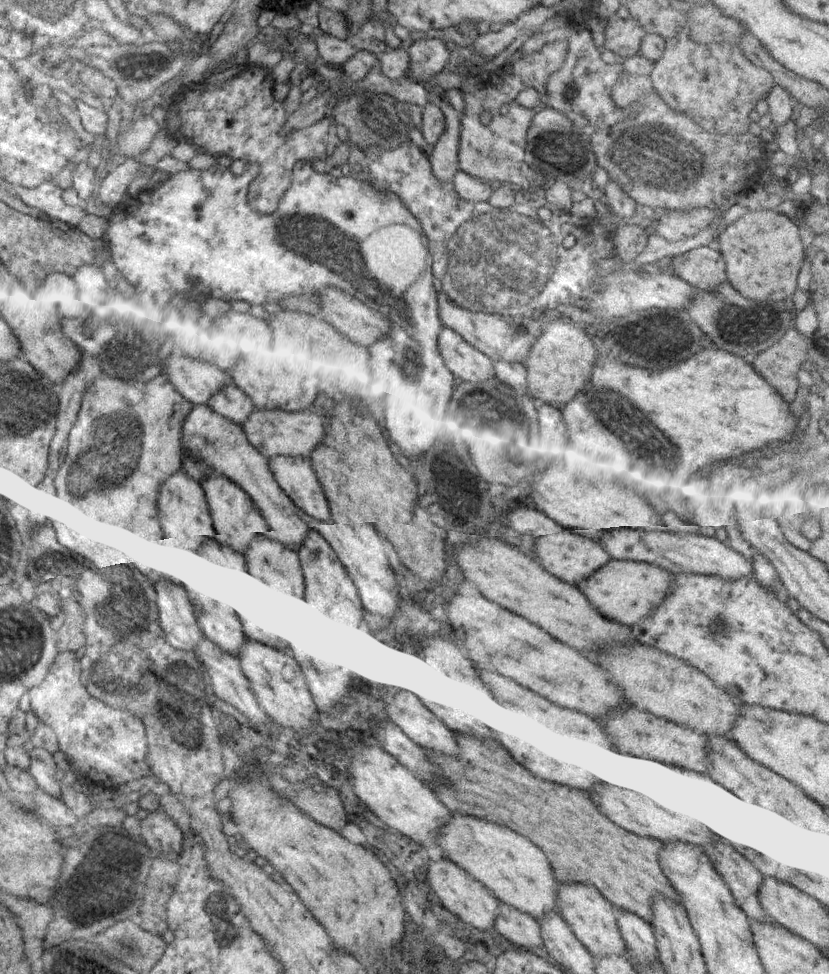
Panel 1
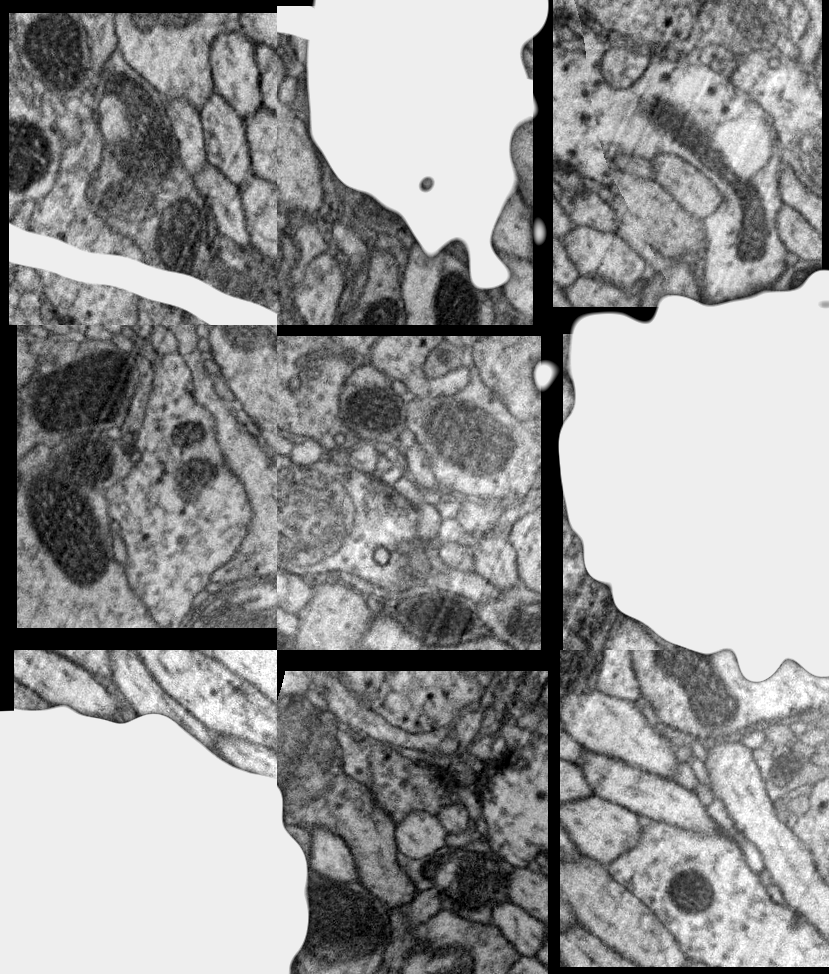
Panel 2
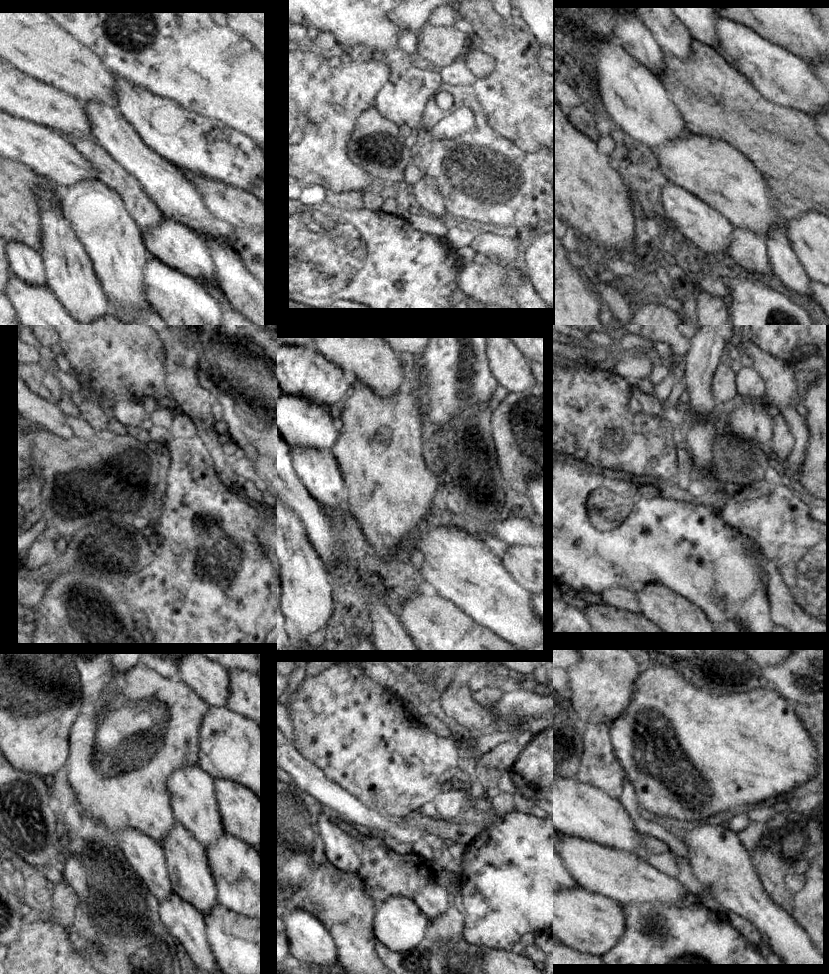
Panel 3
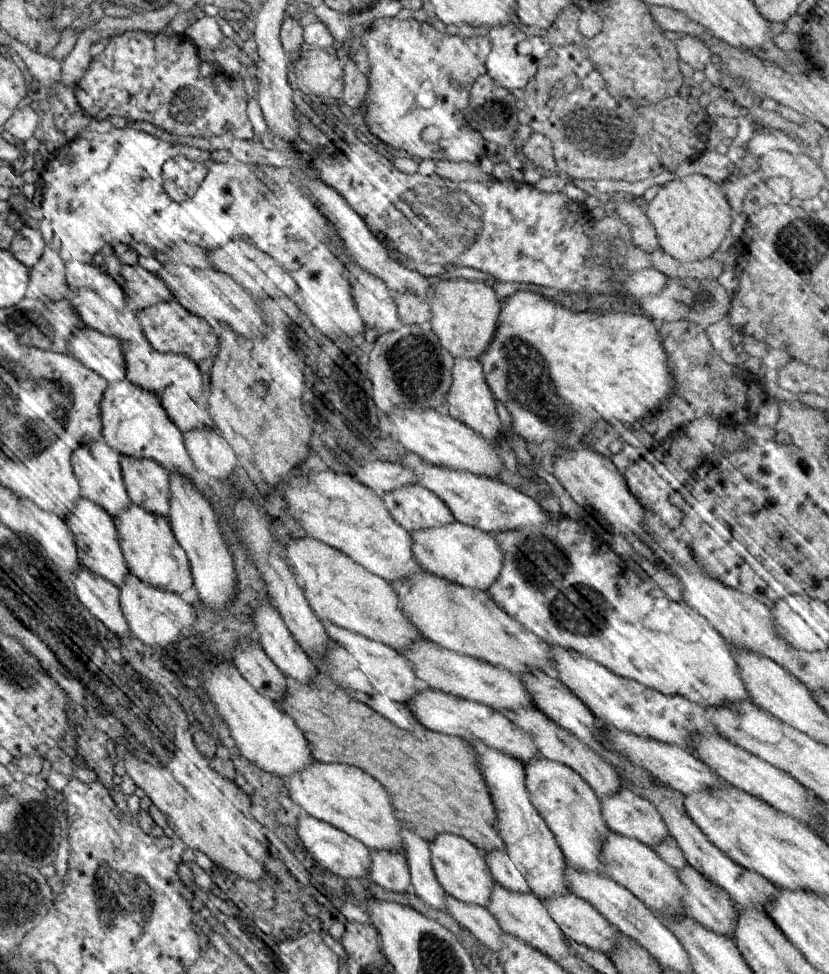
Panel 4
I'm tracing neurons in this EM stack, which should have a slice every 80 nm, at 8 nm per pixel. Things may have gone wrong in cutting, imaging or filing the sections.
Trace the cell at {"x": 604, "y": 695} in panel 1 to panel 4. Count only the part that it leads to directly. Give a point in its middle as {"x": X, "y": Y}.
{"x": 331, "y": 585}

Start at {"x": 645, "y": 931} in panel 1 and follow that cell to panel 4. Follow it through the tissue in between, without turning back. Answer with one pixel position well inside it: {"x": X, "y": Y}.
{"x": 505, "y": 869}

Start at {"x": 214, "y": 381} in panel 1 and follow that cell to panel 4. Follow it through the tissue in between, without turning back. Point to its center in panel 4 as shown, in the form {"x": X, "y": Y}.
{"x": 97, "y": 350}

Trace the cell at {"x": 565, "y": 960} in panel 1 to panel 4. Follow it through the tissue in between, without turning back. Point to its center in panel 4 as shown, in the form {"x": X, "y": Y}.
{"x": 425, "y": 885}

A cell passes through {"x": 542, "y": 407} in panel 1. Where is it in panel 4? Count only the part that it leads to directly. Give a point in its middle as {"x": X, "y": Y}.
{"x": 470, "y": 401}

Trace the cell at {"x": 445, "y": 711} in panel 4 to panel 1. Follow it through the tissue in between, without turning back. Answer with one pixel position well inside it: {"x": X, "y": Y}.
{"x": 638, "y": 812}

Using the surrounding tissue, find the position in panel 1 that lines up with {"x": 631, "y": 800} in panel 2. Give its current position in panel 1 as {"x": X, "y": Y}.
{"x": 643, "y": 555}

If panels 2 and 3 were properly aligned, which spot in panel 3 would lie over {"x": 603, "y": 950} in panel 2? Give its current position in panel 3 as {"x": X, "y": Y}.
{"x": 46, "y": 94}

